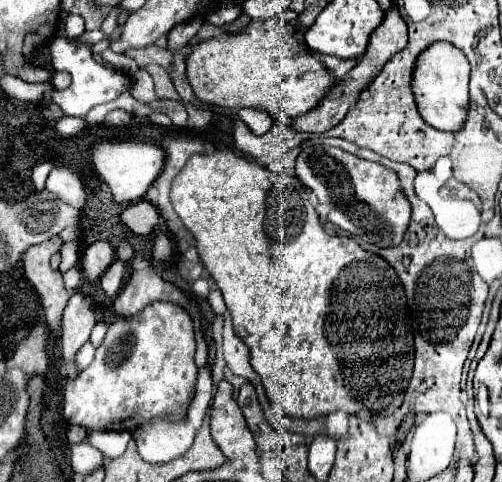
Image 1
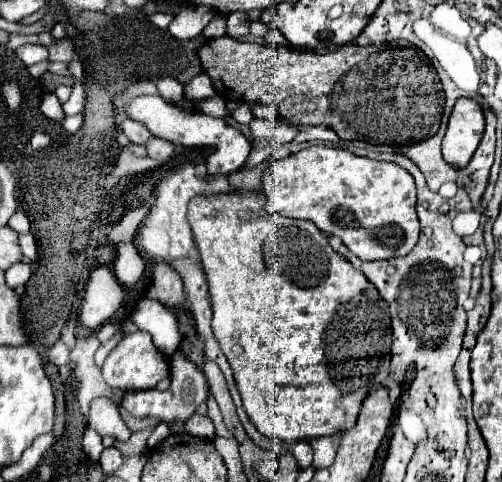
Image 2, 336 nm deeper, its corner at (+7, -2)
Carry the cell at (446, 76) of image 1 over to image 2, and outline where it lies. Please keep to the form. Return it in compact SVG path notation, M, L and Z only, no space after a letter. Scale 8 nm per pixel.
M459 98L443 138L443 158L455 166L465 168L473 158L485 130L485 116L475 100Z

